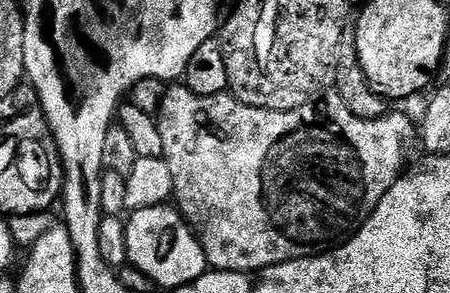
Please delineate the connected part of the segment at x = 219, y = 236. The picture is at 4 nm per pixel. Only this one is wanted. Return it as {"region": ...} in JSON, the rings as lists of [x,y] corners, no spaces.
{"region":[[[172,84],[167,87],[164,99],[161,101],[158,121],[162,132],[163,159],[170,168],[170,176],[174,180],[172,198],[175,205],[196,234],[196,239],[202,244],[209,267],[212,270],[229,270],[239,274],[251,274],[299,258],[313,258],[343,246],[372,215],[374,208],[378,208],[382,196],[386,196],[386,192],[390,192],[392,185],[405,173],[409,165],[408,157],[412,154],[412,145],[415,142],[417,145],[418,142],[417,123],[415,126],[406,115],[389,112],[375,120],[359,118],[354,116],[354,112],[350,112],[350,108],[346,108],[346,104],[342,104],[342,100],[334,92],[328,92],[321,102],[316,100],[293,110],[263,110],[244,105],[228,92],[214,96],[198,96],[189,90],[187,85]]]}

